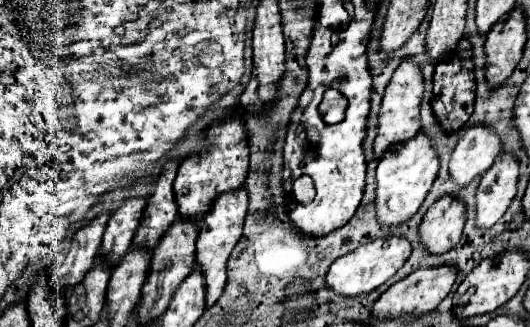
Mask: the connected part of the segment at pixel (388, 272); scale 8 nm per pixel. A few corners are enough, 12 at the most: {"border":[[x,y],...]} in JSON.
{"border":[[404,236],[338,258],[326,284],[344,296],[376,290],[412,254]]}

